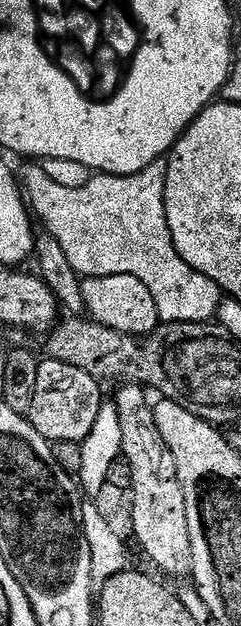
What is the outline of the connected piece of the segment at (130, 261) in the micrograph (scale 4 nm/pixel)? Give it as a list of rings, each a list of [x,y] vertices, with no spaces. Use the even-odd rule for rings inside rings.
[[[164,160],[152,161],[143,171],[126,177],[112,177],[110,173],[93,175],[86,186],[78,188],[63,187],[47,175],[41,163],[25,163],[19,169],[19,181],[24,196],[35,214],[36,220],[43,224],[44,232],[50,233],[63,247],[71,267],[82,278],[106,277],[107,275],[135,275],[146,285],[147,291],[155,298],[162,322],[182,321],[183,323],[212,322],[221,305],[223,294],[214,281],[195,271],[179,255],[171,239],[171,227],[167,223],[165,210],[165,184],[167,183],[167,164]]]

